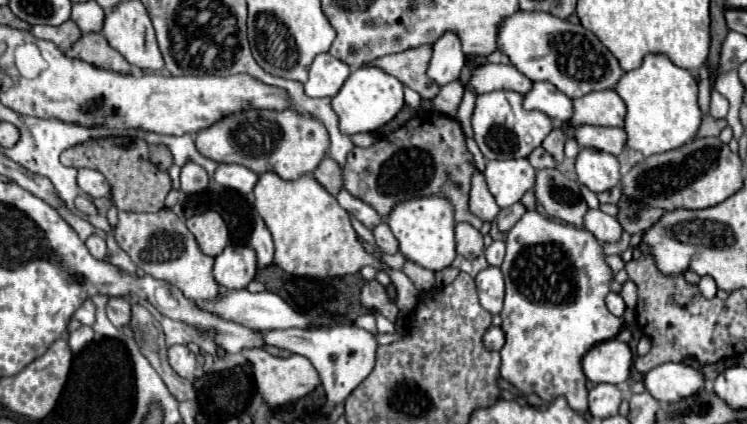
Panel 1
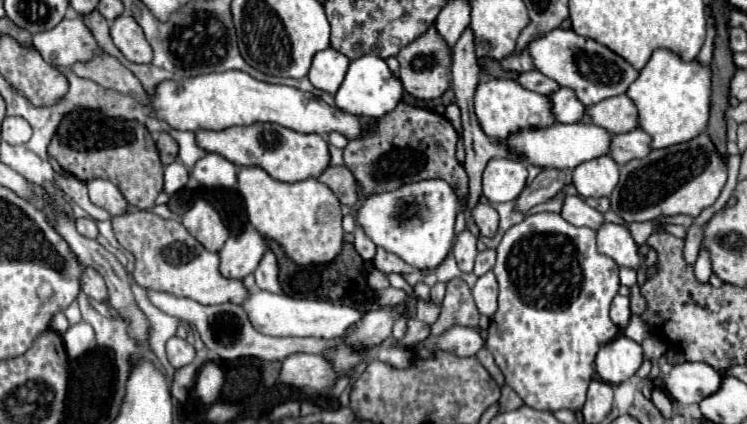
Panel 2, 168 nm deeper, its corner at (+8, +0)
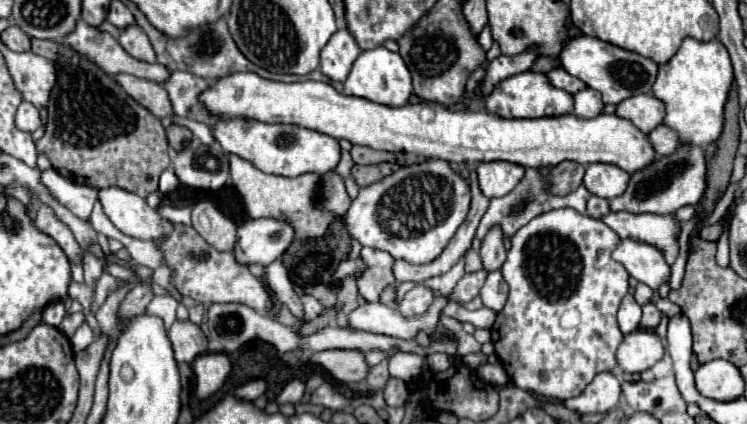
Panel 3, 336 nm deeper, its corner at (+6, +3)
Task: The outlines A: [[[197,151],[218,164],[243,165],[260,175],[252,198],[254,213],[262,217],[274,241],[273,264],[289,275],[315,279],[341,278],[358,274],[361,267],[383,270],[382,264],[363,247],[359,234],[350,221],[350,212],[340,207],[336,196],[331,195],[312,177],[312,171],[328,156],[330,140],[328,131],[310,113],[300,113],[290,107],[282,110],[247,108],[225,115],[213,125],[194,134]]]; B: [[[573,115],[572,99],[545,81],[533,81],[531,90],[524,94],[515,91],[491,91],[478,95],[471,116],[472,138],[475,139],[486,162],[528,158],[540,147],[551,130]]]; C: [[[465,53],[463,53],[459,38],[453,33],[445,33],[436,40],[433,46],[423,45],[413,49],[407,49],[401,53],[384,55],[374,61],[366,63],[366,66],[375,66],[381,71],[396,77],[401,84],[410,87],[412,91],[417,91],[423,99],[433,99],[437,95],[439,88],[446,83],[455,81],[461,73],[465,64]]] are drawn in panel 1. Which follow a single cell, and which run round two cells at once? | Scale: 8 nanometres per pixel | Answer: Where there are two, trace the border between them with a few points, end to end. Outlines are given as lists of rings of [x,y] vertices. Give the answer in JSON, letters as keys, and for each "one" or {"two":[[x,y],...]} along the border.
{"A":{"two":[[311,174],[302,174],[293,179],[282,178],[271,171],[263,172],[260,175]]},"B":{"two":[[523,94],[521,102],[523,108],[540,110],[555,125]]},"C":{"two":[[432,46],[425,74],[439,87]]}}

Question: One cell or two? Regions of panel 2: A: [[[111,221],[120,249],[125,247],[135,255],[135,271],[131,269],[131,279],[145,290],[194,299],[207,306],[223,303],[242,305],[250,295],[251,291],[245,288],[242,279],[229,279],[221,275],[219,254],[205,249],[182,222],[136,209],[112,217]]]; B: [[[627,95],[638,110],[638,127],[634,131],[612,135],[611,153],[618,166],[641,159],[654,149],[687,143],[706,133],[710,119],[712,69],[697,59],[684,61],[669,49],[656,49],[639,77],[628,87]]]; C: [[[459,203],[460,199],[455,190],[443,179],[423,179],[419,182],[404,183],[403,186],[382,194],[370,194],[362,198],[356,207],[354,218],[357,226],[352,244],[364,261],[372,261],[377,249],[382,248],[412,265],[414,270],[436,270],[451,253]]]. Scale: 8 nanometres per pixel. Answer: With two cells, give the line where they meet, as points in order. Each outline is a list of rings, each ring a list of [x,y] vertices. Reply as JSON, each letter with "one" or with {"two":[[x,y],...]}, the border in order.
{"A":"one","B":{"two":[[638,127],[642,128],[650,136],[652,149]]},"C":{"two":[[357,226],[367,237],[377,248]]}}

